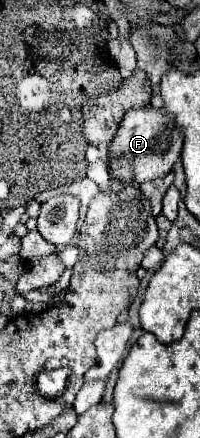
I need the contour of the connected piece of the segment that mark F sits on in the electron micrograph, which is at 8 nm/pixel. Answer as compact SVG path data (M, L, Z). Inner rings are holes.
M151 105L141 109L131 109L119 123L117 135L111 143L109 151L111 175L121 181L137 181L137 183L165 177L171 171L173 163L181 157L181 147L183 147L183 133L175 117Z

